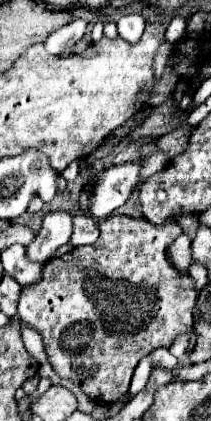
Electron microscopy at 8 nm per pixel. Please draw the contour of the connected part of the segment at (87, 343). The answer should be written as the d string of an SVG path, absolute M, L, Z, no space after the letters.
M113 215L113 217L107 217L107 219L101 219L101 235L97 239L95 245L87 245L87 247L77 247L61 257L53 257L45 263L43 267L43 275L41 275L41 281L23 289L21 291L21 299L19 299L19 309L17 309L17 315L19 319L23 319L31 329L35 329L37 333L41 333L43 337L43 343L45 343L45 351L47 351L47 357L49 357L49 363L53 365L53 369L73 381L77 387L83 389L85 395L89 395L95 403L105 403L105 405L113 405L117 403L119 399L127 397L129 393L129 383L131 383L131 375L133 375L133 369L137 367L137 363L147 355L151 353L153 349L157 347L171 347L173 339L181 333L193 333L193 307L195 307L195 287L193 287L193 279L189 273L181 273L177 271L169 259L167 259L167 249L169 245L175 241L175 237L179 237L183 231L181 231L181 225L177 221L167 221L163 225L153 225L151 221L147 219L131 219L131 217L119 217L119 215Z

